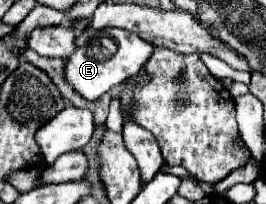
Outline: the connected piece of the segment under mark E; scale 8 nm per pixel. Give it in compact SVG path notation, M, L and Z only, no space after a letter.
M84 29L76 35L74 43L74 53L64 59L64 77L86 101L96 101L112 87L138 75L154 53L154 47L148 41L124 29L110 29L108 33L102 33L102 29Z

